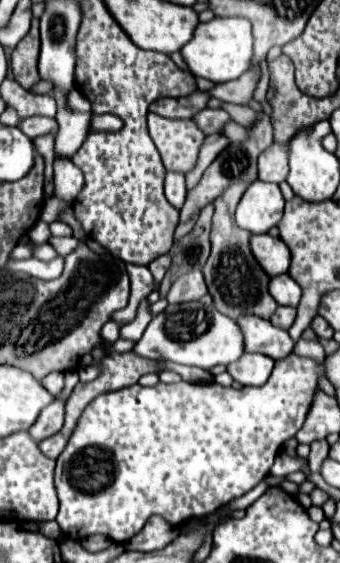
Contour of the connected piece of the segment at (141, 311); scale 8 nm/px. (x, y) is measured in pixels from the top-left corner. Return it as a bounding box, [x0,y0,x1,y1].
[120,300,152,342]

